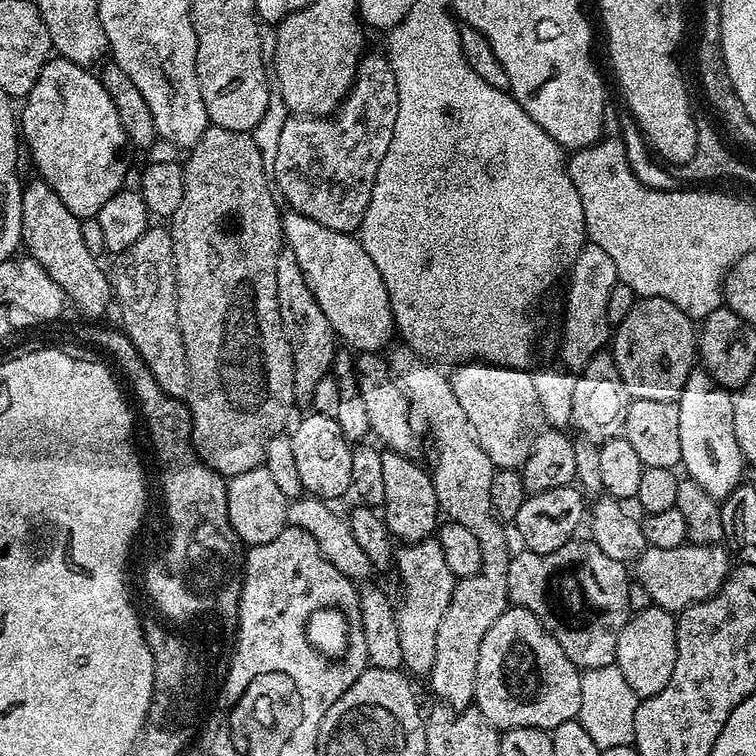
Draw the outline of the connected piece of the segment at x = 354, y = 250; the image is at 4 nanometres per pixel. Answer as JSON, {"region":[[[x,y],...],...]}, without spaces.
{"region":[[[291,210],[283,213],[282,223],[284,244],[294,250],[294,258],[298,258],[298,266],[302,266],[302,274],[337,337],[357,353],[387,349],[397,331],[386,282],[382,282],[378,266],[374,266],[359,239],[347,232],[330,230],[322,222]]]}

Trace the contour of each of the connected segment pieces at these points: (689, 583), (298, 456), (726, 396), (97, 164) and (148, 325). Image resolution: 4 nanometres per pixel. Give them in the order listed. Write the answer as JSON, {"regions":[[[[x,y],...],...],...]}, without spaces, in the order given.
{"regions":[[[[689,542],[674,549],[647,547],[639,560],[635,561],[634,576],[639,584],[646,586],[655,607],[679,614],[720,591],[730,571],[730,563],[728,564],[728,556],[724,550],[719,544],[702,546]]],[[[312,412],[297,426],[290,435],[294,446],[294,463],[298,465],[298,474],[302,478],[304,492],[309,497],[325,502],[336,502],[339,496],[349,495],[352,487],[351,456],[353,445],[342,434],[335,416],[323,416]]],[[[702,366],[692,369],[686,386],[682,386],[680,395],[675,401],[679,417],[684,422],[700,420],[700,436],[684,434],[681,438],[682,468],[685,468],[687,479],[693,480],[706,490],[715,500],[723,502],[745,479],[746,461],[738,446],[738,438],[733,426],[733,393],[722,386]]],[[[49,59],[23,104],[24,113],[19,113],[18,128],[23,143],[32,152],[32,163],[39,179],[46,181],[54,194],[62,198],[70,214],[81,218],[96,217],[98,210],[102,210],[102,206],[106,206],[106,202],[110,202],[110,198],[125,187],[128,164],[124,159],[130,148],[126,130],[122,130],[122,118],[118,118],[118,110],[102,86],[99,75],[69,60]]],[[[149,226],[126,250],[115,257],[116,265],[110,268],[110,279],[115,303],[120,304],[122,331],[134,342],[142,362],[150,366],[150,374],[158,386],[171,396],[187,397],[192,371],[186,362],[186,346],[178,326],[176,301],[176,271],[172,253],[172,233],[167,227]]]]}

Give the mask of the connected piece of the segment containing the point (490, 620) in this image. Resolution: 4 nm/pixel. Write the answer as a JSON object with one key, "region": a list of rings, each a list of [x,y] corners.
{"region":[[[403,342],[397,343],[388,354],[386,363],[389,373],[406,394],[408,403],[414,406],[415,415],[419,419],[421,416],[428,427],[428,436],[432,439],[430,475],[438,494],[441,513],[451,523],[466,526],[466,530],[478,538],[478,546],[482,548],[480,569],[457,583],[450,606],[446,606],[446,614],[442,614],[438,643],[434,646],[434,666],[426,677],[426,683],[432,687],[441,705],[452,710],[463,710],[474,700],[478,650],[482,650],[482,638],[486,638],[486,630],[490,630],[490,626],[494,626],[494,622],[498,622],[500,615],[510,606],[508,536],[504,533],[505,525],[490,502],[490,478],[494,469],[490,458],[486,458],[486,450],[482,450],[478,442],[478,434],[474,434],[474,425],[470,423],[470,418],[466,418],[462,405],[454,395],[451,379],[445,373],[443,376],[435,363],[425,360]]]}

